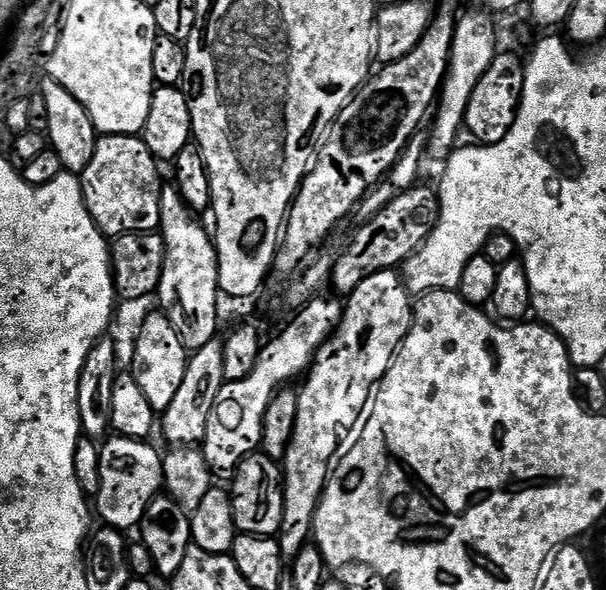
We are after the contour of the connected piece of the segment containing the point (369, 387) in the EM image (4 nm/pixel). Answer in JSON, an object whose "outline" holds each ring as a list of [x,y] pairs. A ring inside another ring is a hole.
{"outline":[[[393,268],[365,278],[348,296],[337,328],[331,332],[324,346],[319,348],[317,354],[314,355],[314,363],[301,381],[302,388],[297,389],[296,430],[292,430],[292,442],[288,446],[284,461],[286,490],[284,520],[281,522],[281,530],[276,538],[281,548],[281,556],[288,564],[293,563],[296,554],[300,554],[300,550],[307,547],[311,539],[314,531],[314,515],[319,502],[322,501],[326,481],[330,479],[332,465],[339,455],[338,435],[341,434],[342,428],[352,427],[362,411],[363,414],[367,411],[378,385],[386,377],[386,372],[392,366],[398,349],[402,347],[403,342],[408,338],[410,328],[414,325],[416,304],[415,301],[413,304],[410,299],[412,299],[412,293],[406,287],[405,279]]]}

